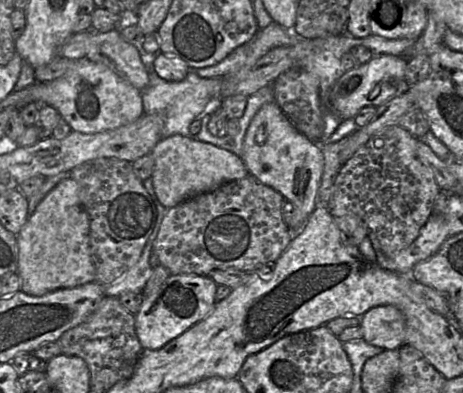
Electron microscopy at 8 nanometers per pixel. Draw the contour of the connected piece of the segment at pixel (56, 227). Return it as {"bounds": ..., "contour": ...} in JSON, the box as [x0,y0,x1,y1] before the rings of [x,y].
{"bounds":[17,177,96,296],"contour":[[[68,177],[61,180],[41,200],[17,235],[18,267],[21,288],[32,296],[74,288],[96,281],[90,252],[89,217],[80,199],[79,184]]]}

